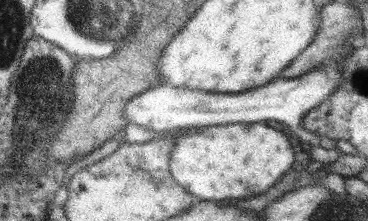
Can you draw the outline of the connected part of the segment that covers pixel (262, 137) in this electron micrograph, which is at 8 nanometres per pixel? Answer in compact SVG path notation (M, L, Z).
M270 123L214 125L166 135L174 138L168 174L199 201L236 202L259 196L279 182L295 161L295 148L288 137Z

